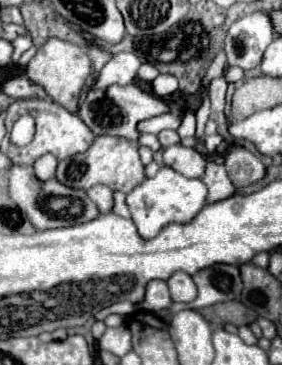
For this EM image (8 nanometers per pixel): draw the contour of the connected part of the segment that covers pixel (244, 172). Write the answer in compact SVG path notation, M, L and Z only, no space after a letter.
M238 145L234 147L224 161L224 167L232 179L232 183L242 189L248 187L252 183L258 183L260 179L266 177L266 165L254 155L250 153L246 147Z

